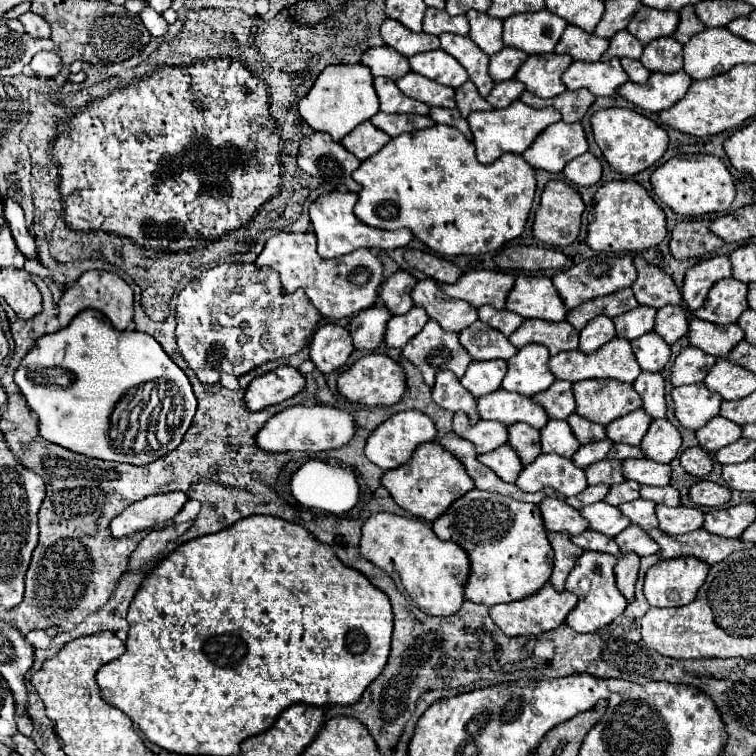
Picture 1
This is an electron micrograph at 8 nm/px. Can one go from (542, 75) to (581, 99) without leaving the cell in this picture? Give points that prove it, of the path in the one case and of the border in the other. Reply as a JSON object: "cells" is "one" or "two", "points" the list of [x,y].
{"cells":"two","points":[[526,90],[529,91],[529,93],[533,93],[533,95],[536,95],[537,97],[543,99],[557,97],[557,95],[564,93],[566,90]]}

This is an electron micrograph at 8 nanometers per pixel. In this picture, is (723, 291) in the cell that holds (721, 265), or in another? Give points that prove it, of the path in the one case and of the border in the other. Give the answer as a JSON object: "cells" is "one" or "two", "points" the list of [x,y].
{"cells":"two","points":[[694,312],[705,302],[705,299],[707,298],[709,291],[713,288],[713,285],[716,285],[719,281],[728,279],[732,276]]}

